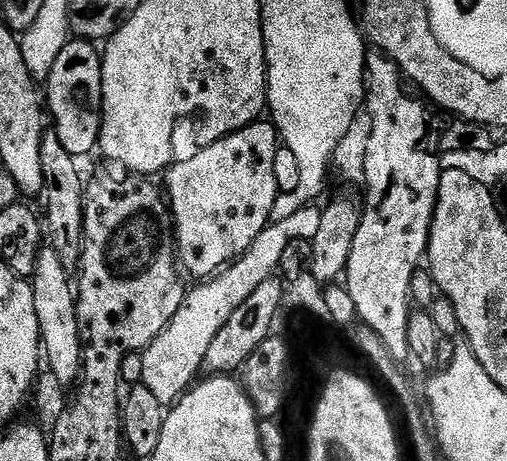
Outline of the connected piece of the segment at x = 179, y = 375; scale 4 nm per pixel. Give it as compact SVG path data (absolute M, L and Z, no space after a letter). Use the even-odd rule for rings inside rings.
M309 207L289 215L287 219L272 221L254 239L251 247L238 260L227 266L223 271L205 280L197 289L189 288L184 294L182 307L178 307L178 315L166 323L162 335L154 339L144 350L142 359L142 383L150 389L151 394L165 407L171 407L192 388L197 380L196 375L201 371L206 359L206 351L218 331L226 327L226 319L262 287L264 281L273 276L281 268L282 251L294 240L311 242L321 224L321 210Z

